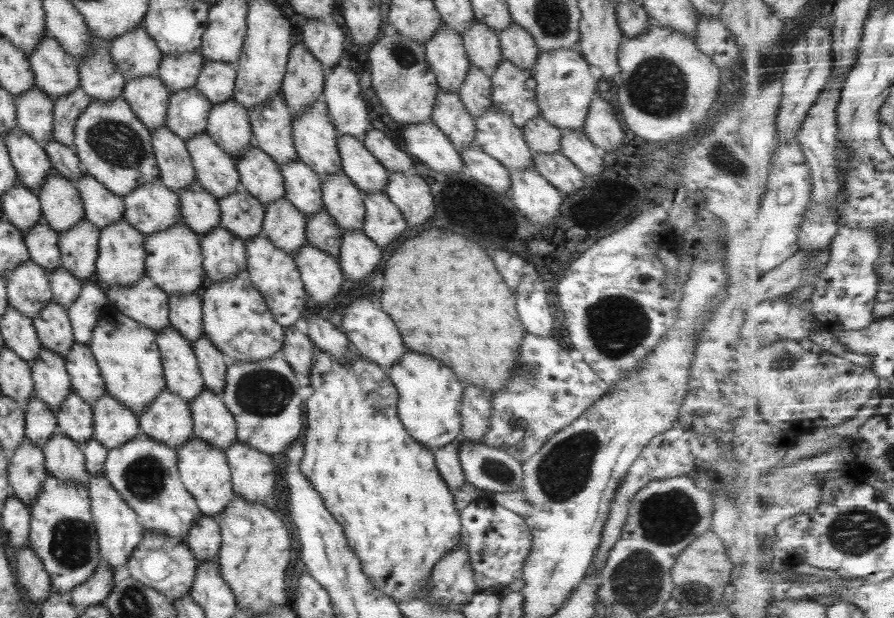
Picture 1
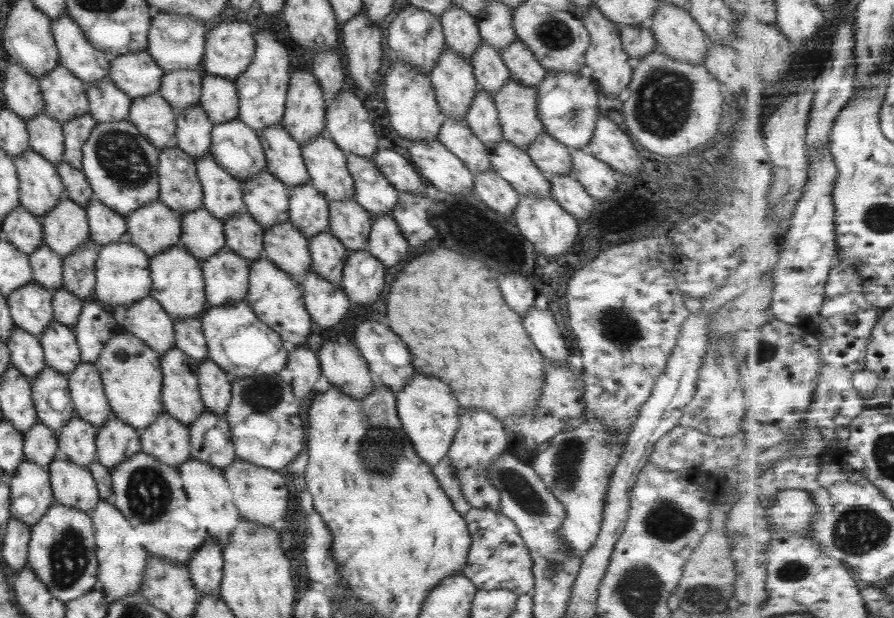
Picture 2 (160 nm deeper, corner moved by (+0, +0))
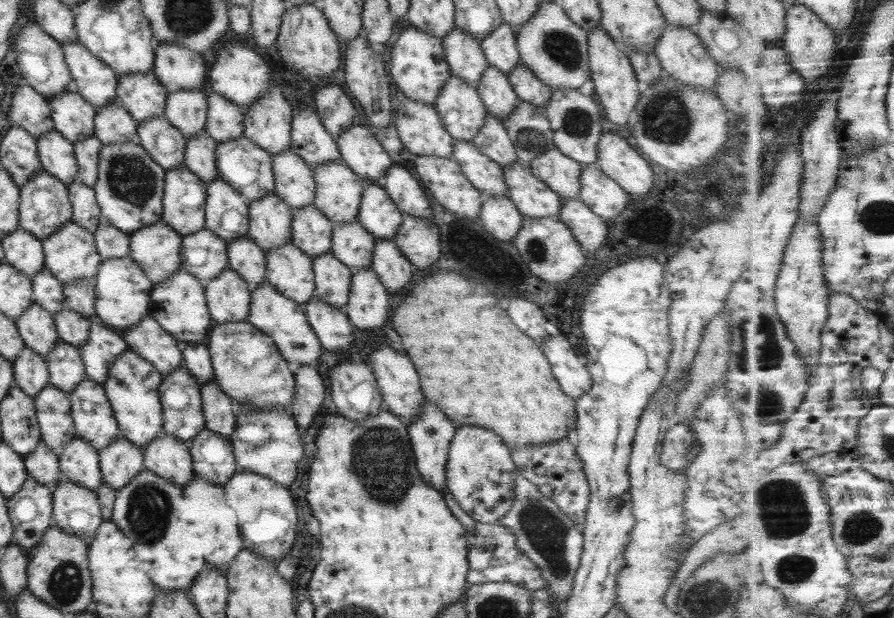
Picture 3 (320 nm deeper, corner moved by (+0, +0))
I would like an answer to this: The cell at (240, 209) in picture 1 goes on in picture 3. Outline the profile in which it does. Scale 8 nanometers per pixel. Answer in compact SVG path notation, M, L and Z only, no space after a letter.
M246 234L231 239L226 244L228 267L249 284L261 284L265 280L265 255Z

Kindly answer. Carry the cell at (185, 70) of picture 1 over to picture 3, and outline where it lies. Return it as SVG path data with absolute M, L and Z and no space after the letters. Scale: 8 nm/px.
M200 88L167 92L162 114L165 120L174 126L184 138L191 138L204 130L207 103Z

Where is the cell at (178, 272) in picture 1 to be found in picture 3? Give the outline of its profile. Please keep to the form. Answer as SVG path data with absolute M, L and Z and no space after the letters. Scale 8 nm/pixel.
M176 270L167 280L153 284L150 290L149 317L168 332L181 346L185 342L205 342L208 330L213 325L206 308L204 288L186 270Z

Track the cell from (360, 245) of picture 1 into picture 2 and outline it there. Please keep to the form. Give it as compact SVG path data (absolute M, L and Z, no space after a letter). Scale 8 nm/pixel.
M367 250L348 252L341 271L341 289L357 306L373 304L383 290L385 270Z

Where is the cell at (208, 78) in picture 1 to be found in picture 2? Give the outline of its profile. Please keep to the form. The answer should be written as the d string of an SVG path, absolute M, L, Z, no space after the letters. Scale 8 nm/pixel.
M204 72L201 76L198 104L207 120L213 125L236 118L238 98L233 82Z

